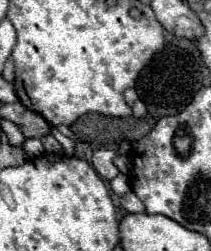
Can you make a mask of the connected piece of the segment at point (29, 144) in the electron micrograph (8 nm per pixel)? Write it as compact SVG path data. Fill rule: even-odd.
M27 138L27 140L23 142L23 150L29 154L29 158L37 158L37 156L41 156L41 154L45 152L39 138Z

